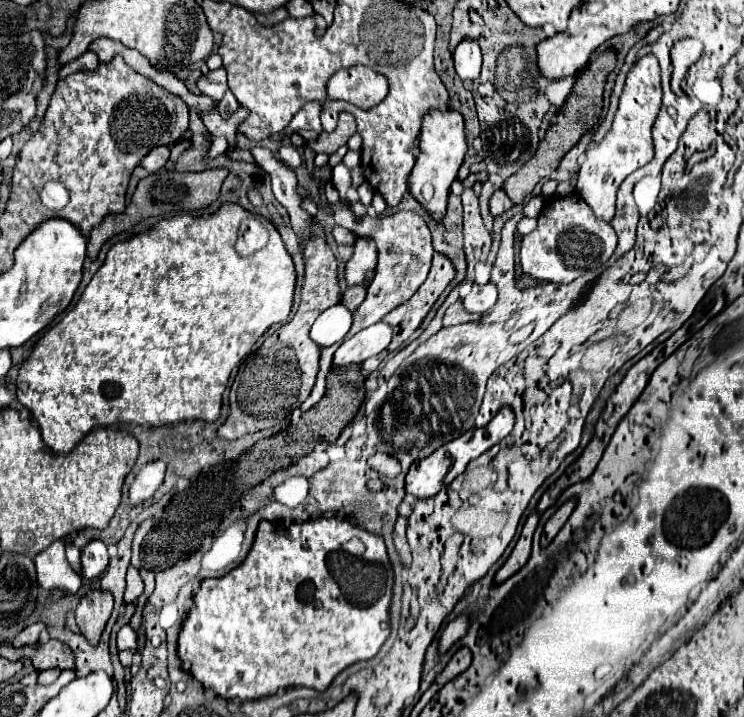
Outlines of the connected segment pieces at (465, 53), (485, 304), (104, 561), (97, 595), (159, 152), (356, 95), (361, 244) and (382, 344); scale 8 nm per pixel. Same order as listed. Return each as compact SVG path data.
M464 39L458 43L454 49L454 67L456 73L460 75L462 81L466 79L476 79L480 75L480 65L482 65L482 55L480 55L480 45L472 39Z
M486 283L486 285L472 285L472 291L462 299L466 311L470 313L486 313L488 309L494 307L494 303L498 301L498 289L494 283Z
M100 539L90 541L82 549L82 579L94 579L100 577L108 567L108 549Z
M108 591L86 593L76 607L76 623L88 643L100 643L100 635L112 615L112 595Z
M154 147L144 159L142 159L142 167L148 171L148 173L156 173L160 171L166 161L170 157L170 149L168 147Z
M356 65L334 73L326 83L326 95L330 101L348 101L364 111L376 107L388 93L388 81L384 75L370 67Z
M358 239L354 245L354 253L344 269L346 285L360 285L368 271L376 267L376 245L372 239Z
M386 323L370 325L368 329L362 329L354 337L342 341L342 345L334 353L334 365L352 365L352 363L364 363L368 357L378 355L384 351L392 341L392 327Z

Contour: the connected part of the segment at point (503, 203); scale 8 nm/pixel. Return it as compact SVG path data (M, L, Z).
M502 189L492 195L492 199L490 199L490 213L492 213L494 217L506 213L510 207L512 207L512 201L506 197L506 193L504 193Z

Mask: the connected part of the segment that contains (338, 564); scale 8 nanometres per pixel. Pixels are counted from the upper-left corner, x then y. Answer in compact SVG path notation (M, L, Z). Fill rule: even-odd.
M314 519L308 523L292 523L286 531L274 531L274 525L270 521L260 521L256 539L252 549L248 551L244 563L240 563L236 569L232 569L228 575L218 577L218 579L204 579L198 593L194 595L194 605L188 611L186 621L182 623L182 631L178 637L178 657L182 659L182 663L190 663L190 673L196 681L202 683L204 689L212 689L218 697L222 699L238 699L238 701L250 701L250 699L260 699L260 697L268 697L274 695L278 689L286 689L286 687L312 687L318 691L324 691L332 679L346 669L348 665L362 661L362 659L370 659L378 653L378 649L382 647L382 643L386 641L386 637L390 635L390 617L388 617L388 609L390 609L390 599L392 599L392 567L390 567L390 559L386 555L386 547L384 547L384 539L378 535L372 535L360 527L356 527L354 523L346 521L346 519ZM352 537L358 537L364 545L364 553L362 555L354 555L350 551L346 551L346 547L342 547L344 543L348 543Z

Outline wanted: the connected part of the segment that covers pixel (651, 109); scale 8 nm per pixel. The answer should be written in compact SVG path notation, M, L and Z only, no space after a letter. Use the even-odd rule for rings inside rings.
M648 53L636 61L626 77L624 91L620 95L620 107L616 111L612 129L596 147L586 151L586 159L578 171L576 191L578 195L592 207L594 215L602 221L612 221L616 215L616 193L620 183L634 173L636 169L644 167L654 157L652 145L652 125L658 117L662 105L662 87L660 87L660 67L658 59Z

